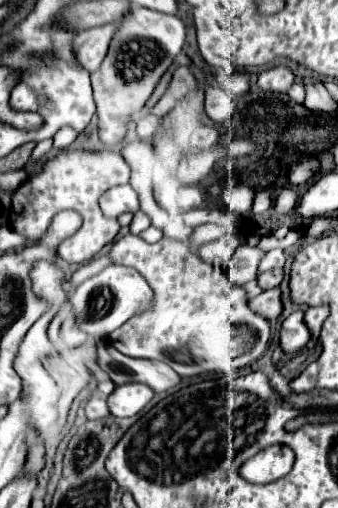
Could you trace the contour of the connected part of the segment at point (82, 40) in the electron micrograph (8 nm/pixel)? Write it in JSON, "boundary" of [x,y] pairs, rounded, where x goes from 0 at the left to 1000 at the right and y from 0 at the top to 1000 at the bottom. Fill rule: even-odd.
{"boundary":[[[314,47],[249,59],[219,71],[219,110],[231,114],[231,126],[266,146],[284,142],[290,130],[302,126],[320,102],[320,87],[337,71],[337,59],[343,59],[337,47]]]}

